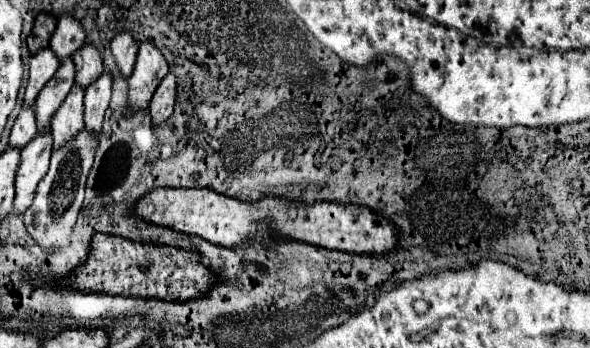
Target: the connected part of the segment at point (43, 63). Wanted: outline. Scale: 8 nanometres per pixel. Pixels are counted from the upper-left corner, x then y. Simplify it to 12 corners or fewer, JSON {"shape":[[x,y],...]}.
{"shape":[[49,47],[31,57],[25,107],[55,75],[59,61]]}

